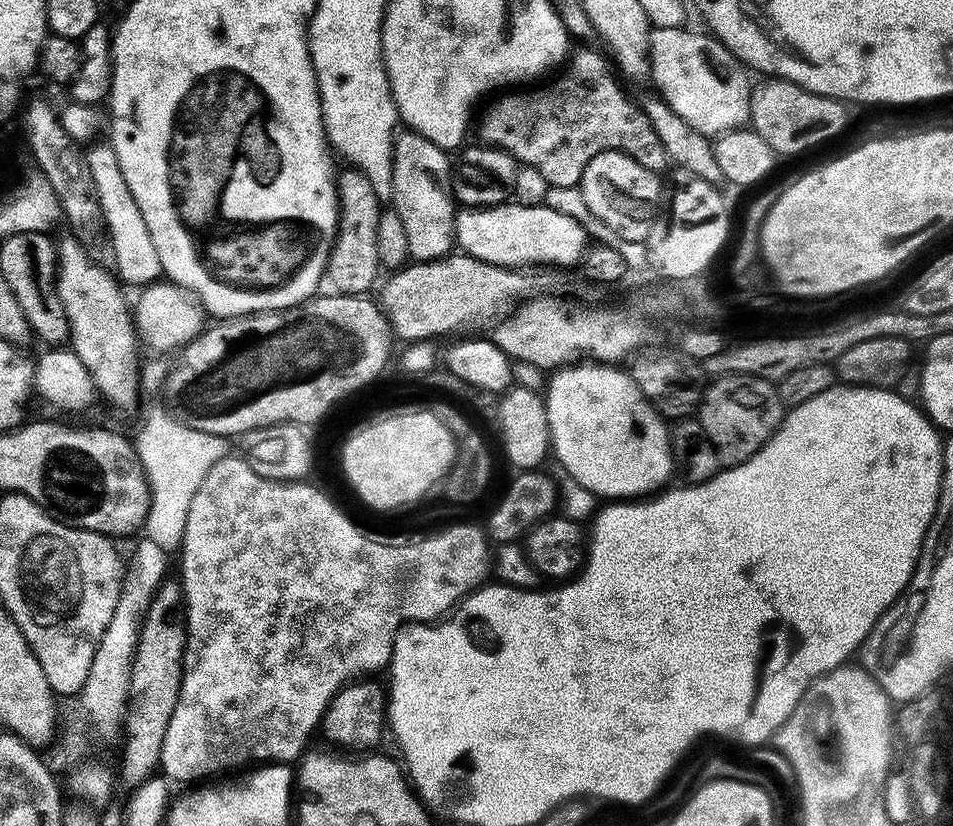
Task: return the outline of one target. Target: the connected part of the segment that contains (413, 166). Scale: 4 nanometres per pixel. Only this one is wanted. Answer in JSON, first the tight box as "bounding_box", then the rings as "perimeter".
{"bounding_box":[390,130,458,262],"perimeter":[[[411,130],[401,131],[392,145],[390,203],[398,218],[402,218],[408,254],[416,262],[441,260],[454,248],[458,206],[452,194],[452,164],[448,156],[445,149]]]}

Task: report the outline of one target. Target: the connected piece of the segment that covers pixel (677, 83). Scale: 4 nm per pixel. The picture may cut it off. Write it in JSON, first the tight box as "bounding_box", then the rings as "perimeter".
{"bounding_box":[648,28,753,138],"perimeter":[[[652,28],[648,38],[648,62],[650,80],[656,83],[655,91],[666,101],[670,110],[678,114],[689,126],[694,126],[698,134],[709,138],[721,136],[724,132],[735,132],[750,121],[750,94],[753,81],[748,81],[749,69],[737,60],[729,48],[715,36],[704,32],[688,32],[682,28]]]}

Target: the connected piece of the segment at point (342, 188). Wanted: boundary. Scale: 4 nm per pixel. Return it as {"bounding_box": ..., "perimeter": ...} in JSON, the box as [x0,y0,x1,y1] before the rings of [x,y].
{"bounding_box":[324,166,382,296],"perimeter":[[[351,166],[345,167],[336,181],[340,199],[340,225],[336,227],[336,241],[328,251],[324,280],[338,296],[362,296],[371,293],[376,275],[382,272],[378,258],[378,218],[382,211],[382,198],[370,186],[370,178]]]}

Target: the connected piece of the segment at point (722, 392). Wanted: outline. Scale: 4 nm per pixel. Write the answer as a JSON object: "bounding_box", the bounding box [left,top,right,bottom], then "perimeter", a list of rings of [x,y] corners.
{"bounding_box":[698,374,786,466],"perimeter":[[[733,374],[713,379],[705,387],[704,396],[700,399],[698,405],[698,419],[702,430],[706,430],[706,438],[710,438],[721,465],[724,466],[741,464],[750,459],[776,433],[785,415],[786,408],[780,402],[779,391],[769,381],[759,380],[757,376],[738,376]]]}

